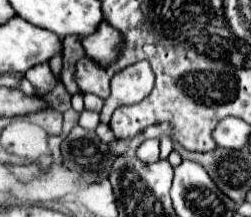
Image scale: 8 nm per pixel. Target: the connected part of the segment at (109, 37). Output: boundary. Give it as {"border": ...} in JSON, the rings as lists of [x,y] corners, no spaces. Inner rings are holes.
{"border":[[[102,22],[98,26],[98,32],[90,34],[90,38],[82,38],[86,56],[92,62],[98,62],[98,66],[110,66],[114,58],[120,56],[122,52],[122,34],[108,22]]]}

